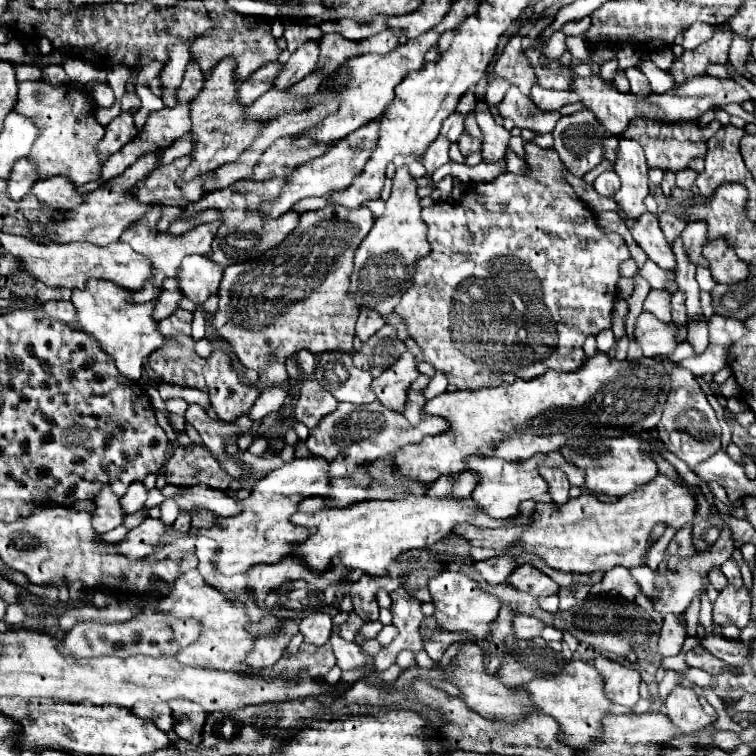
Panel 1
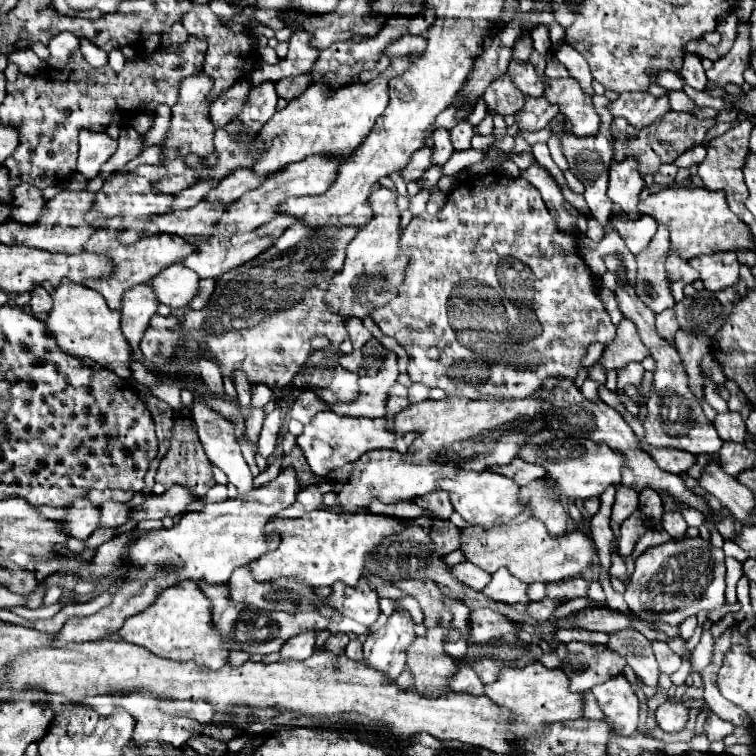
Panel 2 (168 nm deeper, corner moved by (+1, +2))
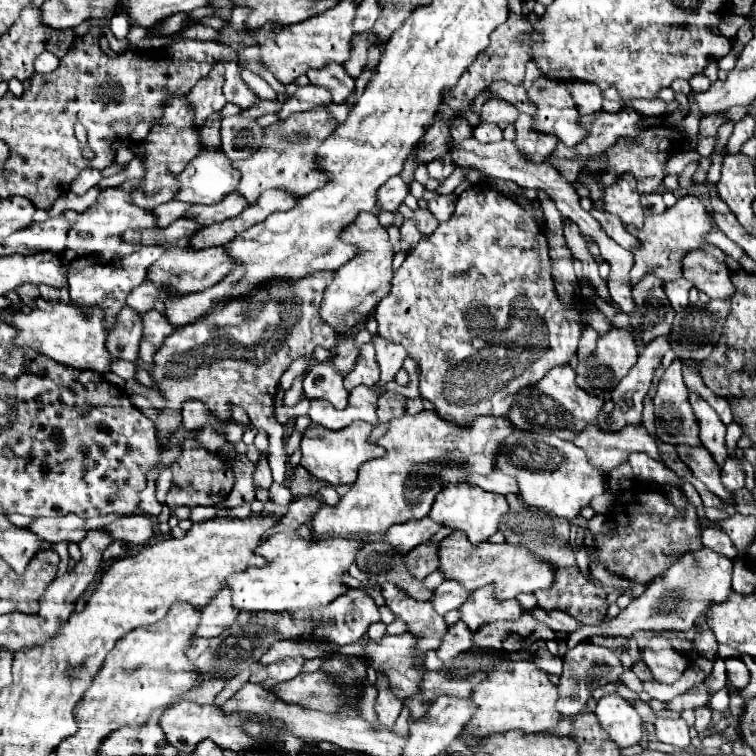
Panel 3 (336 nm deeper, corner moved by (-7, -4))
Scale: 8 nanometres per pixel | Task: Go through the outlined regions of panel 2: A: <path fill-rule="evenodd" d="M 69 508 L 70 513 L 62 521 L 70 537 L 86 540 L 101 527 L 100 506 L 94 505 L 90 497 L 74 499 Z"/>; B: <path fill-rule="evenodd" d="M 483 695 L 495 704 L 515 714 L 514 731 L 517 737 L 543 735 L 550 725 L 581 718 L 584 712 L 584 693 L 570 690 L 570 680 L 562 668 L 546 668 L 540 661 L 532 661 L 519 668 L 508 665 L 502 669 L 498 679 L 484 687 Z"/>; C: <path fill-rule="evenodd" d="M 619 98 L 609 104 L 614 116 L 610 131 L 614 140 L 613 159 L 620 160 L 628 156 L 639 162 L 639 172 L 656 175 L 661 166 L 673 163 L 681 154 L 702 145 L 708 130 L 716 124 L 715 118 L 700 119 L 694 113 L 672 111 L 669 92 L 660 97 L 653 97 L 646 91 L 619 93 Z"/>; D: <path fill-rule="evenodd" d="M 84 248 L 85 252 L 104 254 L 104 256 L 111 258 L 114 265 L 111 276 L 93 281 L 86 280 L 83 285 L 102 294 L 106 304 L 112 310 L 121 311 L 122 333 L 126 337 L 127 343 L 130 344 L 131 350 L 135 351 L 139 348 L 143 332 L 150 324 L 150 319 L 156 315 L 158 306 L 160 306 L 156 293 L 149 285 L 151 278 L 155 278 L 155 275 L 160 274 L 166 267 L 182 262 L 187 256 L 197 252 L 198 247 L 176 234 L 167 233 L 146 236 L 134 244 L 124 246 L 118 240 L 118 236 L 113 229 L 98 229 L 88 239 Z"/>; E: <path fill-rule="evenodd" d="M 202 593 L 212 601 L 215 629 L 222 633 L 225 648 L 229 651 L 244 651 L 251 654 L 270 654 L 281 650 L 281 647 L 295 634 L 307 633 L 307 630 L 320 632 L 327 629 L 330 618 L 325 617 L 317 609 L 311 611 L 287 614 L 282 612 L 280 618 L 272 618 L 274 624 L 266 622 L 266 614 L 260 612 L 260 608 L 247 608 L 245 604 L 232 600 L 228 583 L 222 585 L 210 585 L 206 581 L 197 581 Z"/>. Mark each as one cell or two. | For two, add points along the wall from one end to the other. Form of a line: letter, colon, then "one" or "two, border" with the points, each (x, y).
A: one
B: one
C: two, border (671, 111), (668, 111), (661, 118), (642, 128), (635, 127), (621, 116), (614, 118)
D: two, border (148, 283), (138, 283), (130, 287), (121, 297), (121, 310)
E: one

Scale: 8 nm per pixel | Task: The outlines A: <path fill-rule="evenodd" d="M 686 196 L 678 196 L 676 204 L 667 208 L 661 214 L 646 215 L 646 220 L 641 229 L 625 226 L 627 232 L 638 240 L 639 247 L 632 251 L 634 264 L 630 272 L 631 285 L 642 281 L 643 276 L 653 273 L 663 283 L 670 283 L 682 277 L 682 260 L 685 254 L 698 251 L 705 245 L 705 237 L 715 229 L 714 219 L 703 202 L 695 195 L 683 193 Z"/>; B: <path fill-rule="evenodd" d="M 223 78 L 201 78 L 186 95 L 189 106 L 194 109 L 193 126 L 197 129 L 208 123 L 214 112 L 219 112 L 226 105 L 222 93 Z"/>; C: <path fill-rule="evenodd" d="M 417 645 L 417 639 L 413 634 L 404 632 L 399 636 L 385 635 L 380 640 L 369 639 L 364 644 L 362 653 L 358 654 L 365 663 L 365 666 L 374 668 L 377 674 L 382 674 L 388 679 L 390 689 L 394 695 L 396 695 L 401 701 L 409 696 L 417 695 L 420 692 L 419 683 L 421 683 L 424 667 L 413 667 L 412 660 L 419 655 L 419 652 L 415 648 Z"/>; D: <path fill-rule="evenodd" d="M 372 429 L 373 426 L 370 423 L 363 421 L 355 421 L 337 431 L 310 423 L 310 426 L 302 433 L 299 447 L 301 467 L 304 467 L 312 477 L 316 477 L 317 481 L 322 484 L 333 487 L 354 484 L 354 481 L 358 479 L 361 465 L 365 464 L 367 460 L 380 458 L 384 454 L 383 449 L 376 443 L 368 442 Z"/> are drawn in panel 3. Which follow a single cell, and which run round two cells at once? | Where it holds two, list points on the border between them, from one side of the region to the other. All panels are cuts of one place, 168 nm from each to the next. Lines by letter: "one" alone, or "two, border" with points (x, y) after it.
A: one
B: one
C: one
D: one

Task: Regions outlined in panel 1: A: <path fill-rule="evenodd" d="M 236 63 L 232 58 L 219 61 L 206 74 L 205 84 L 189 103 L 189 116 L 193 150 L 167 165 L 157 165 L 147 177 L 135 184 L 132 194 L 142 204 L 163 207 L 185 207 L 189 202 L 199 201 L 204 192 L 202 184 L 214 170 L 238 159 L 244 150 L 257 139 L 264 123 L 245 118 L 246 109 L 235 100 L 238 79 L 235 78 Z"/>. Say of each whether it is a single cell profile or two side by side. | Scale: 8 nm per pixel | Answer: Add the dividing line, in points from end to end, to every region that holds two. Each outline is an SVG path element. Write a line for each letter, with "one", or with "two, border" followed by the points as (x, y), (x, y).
A: two, border (188, 155), (189, 162), (183, 169), (181, 178), (187, 182), (203, 174), (206, 176)

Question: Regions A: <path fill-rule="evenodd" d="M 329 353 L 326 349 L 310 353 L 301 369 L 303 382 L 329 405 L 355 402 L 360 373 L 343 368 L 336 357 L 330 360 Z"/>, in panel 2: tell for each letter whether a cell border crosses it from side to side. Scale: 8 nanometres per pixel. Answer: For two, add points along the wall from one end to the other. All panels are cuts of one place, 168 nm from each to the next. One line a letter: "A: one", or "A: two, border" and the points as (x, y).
A: one

